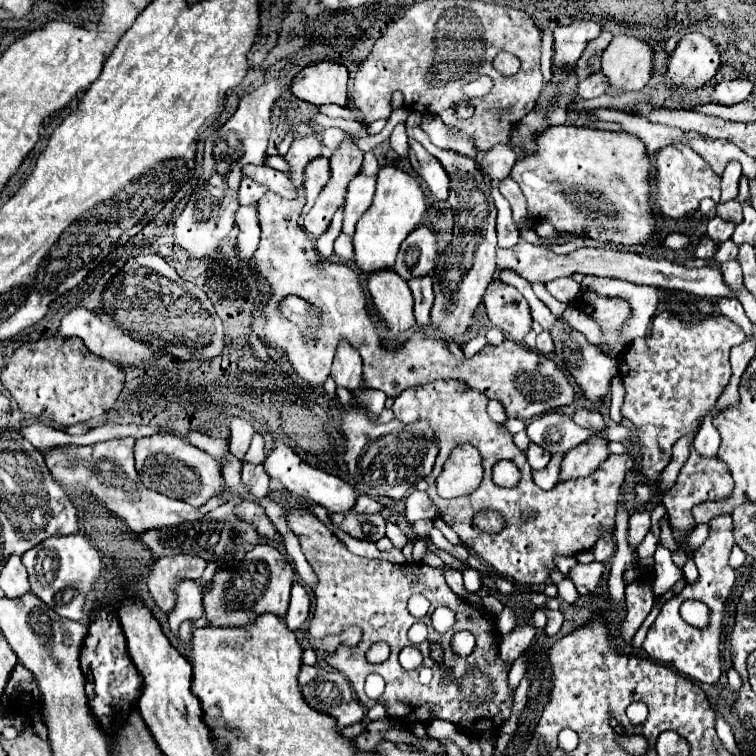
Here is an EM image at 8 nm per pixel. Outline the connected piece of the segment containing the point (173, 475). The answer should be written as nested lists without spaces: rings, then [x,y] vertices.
[[[156,433],[152,437],[136,439],[134,445],[136,471],[140,481],[148,485],[148,489],[164,493],[172,499],[182,499],[194,507],[204,505],[210,497],[222,493],[220,485],[220,465],[202,449],[190,445],[182,437],[170,433]]]

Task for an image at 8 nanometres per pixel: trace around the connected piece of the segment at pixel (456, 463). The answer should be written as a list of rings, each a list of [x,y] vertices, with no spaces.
[[[458,445],[436,479],[436,491],[444,499],[470,495],[482,481],[482,457],[472,445]]]

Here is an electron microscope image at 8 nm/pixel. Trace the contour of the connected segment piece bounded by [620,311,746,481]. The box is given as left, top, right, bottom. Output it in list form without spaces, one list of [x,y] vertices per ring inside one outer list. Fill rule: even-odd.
[[[664,311],[664,313],[660,313],[660,315],[654,317],[650,337],[646,337],[646,339],[636,339],[636,341],[632,341],[630,347],[626,347],[626,357],[620,359],[620,377],[622,377],[624,387],[626,387],[626,397],[624,397],[624,405],[622,405],[622,415],[628,417],[628,419],[638,427],[638,443],[640,443],[640,453],[642,453],[642,461],[640,461],[638,469],[642,471],[642,475],[646,475],[646,477],[652,479],[652,481],[658,481],[660,471],[668,465],[668,461],[670,461],[670,457],[672,457],[672,445],[674,445],[682,435],[690,433],[690,431],[694,429],[694,425],[698,423],[698,419],[700,419],[708,409],[712,409],[712,405],[716,403],[716,399],[720,397],[720,393],[724,391],[724,387],[726,387],[728,381],[730,381],[730,361],[728,361],[730,349],[732,349],[734,345],[740,345],[744,339],[746,339],[744,331],[742,331],[736,323],[732,323],[730,319],[726,319],[726,317],[722,317],[722,315],[706,315],[706,317],[702,317],[702,319],[694,325],[690,319],[684,319],[684,317],[674,315],[674,313],[670,313],[670,311]]]

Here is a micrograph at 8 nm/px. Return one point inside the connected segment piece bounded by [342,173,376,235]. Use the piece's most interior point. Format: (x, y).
(361, 189)

